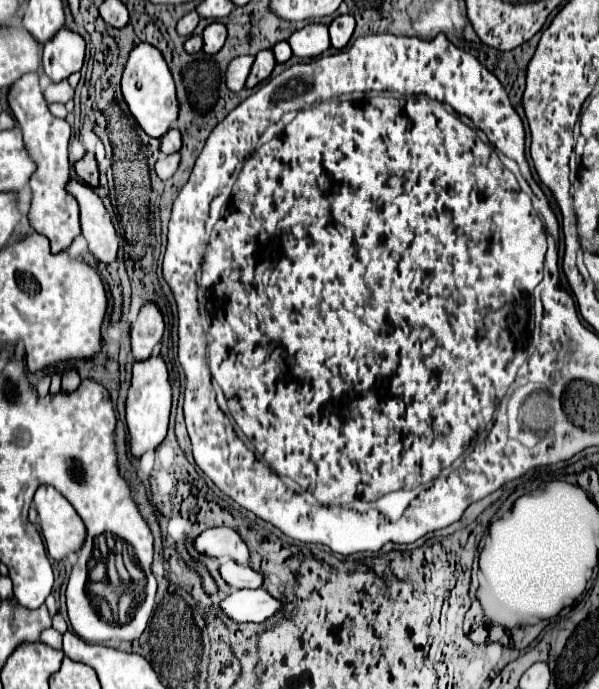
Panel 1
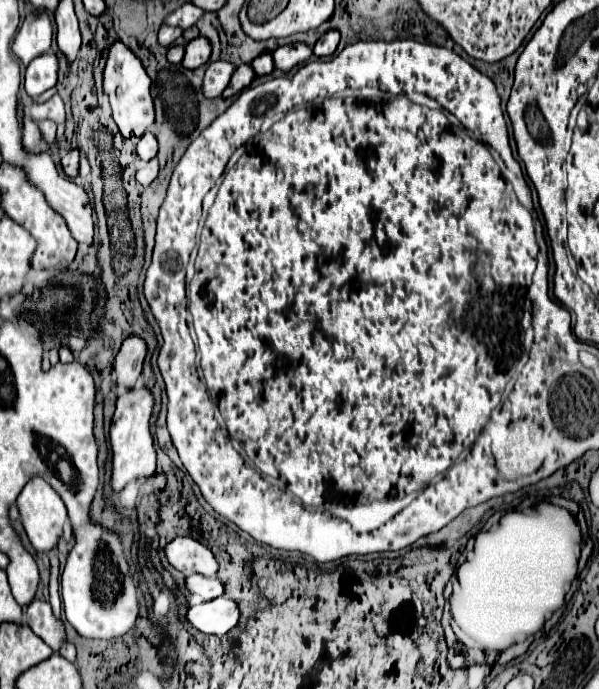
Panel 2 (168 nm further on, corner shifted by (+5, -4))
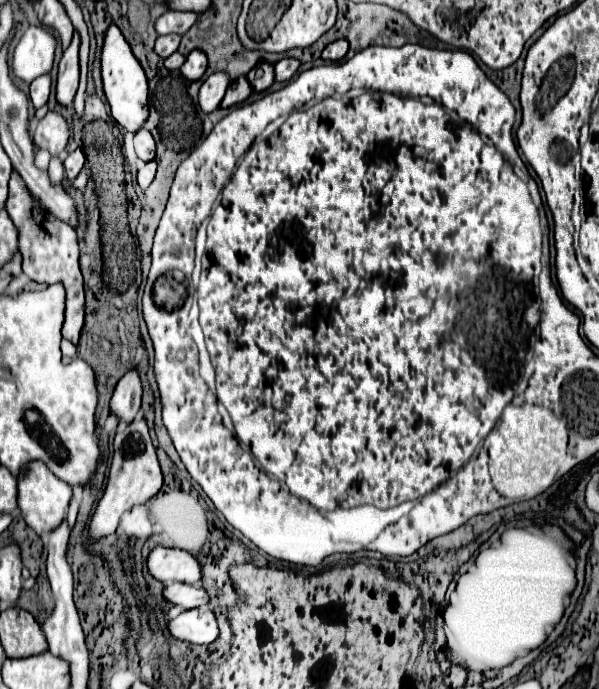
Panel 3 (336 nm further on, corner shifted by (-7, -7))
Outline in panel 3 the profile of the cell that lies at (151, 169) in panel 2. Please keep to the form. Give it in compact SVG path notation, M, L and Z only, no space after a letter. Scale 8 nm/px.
M154 160L142 164L142 166L138 168L138 172L136 172L136 182L138 182L138 186L140 186L142 190L146 190L146 188L152 184L154 174L156 174L156 162L154 162Z

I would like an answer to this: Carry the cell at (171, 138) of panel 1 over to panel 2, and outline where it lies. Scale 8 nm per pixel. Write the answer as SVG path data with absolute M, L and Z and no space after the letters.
M144 133L144 137L138 141L136 145L136 153L140 155L140 159L150 161L156 157L156 149L158 149L158 141L152 133Z

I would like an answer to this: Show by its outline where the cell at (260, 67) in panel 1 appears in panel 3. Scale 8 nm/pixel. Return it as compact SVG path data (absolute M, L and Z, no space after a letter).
M242 76L238 80L232 80L230 86L228 86L228 92L220 104L220 108L230 108L230 106L236 106L240 102L244 102L248 96L252 94L252 88L248 84L248 80Z

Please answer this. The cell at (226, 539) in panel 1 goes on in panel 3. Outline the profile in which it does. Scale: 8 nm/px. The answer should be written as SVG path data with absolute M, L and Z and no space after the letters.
M156 546L148 554L148 574L158 582L184 582L192 586L200 586L200 564L198 560L182 550Z

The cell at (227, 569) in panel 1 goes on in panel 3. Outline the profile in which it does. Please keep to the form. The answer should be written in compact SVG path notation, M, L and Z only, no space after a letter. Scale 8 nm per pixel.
M166 584L162 590L162 598L168 604L174 606L182 606L182 608L196 608L202 604L208 604L208 594L204 594L204 588L196 588L196 586L188 586L188 584Z

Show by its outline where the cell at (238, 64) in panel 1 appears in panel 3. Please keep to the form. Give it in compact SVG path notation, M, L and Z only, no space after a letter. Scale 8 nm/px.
M216 72L216 74L208 76L204 80L204 84L200 86L200 94L198 94L200 110L206 114L216 110L224 98L224 94L226 94L228 84L230 84L230 78L224 72Z

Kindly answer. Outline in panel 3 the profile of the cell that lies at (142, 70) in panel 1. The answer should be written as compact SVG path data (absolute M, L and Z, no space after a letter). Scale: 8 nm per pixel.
M110 24L104 34L100 70L102 70L102 86L104 86L104 94L106 94L106 102L110 106L112 118L128 132L140 130L148 118L148 80L140 62L134 58L128 42L124 40L116 24Z

